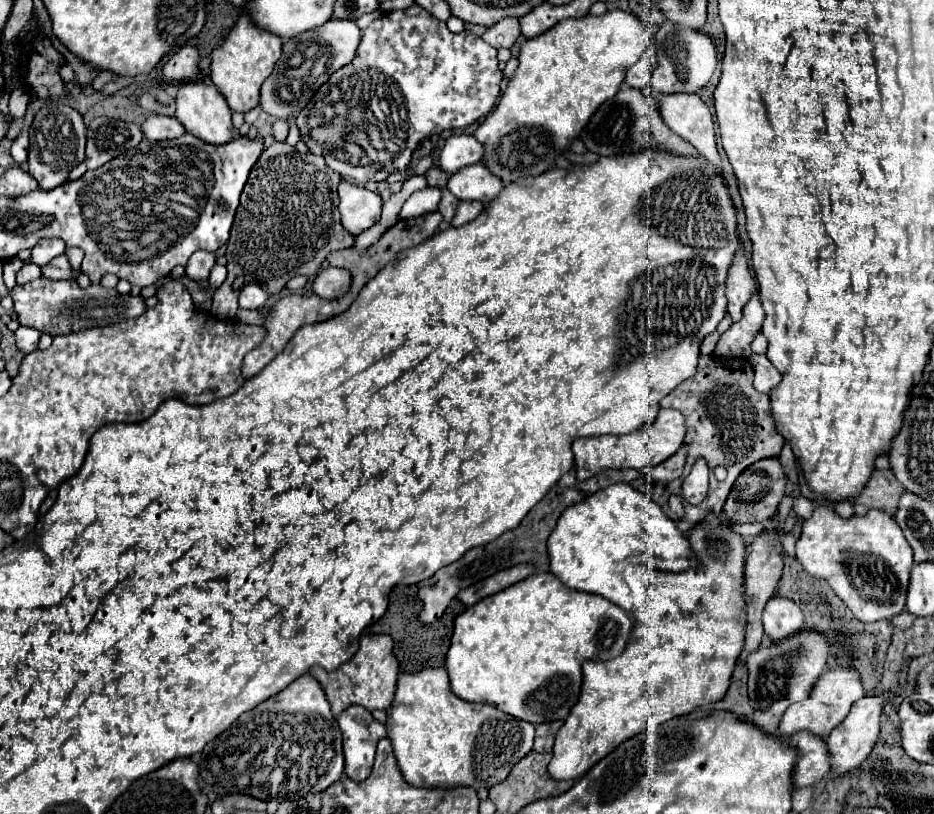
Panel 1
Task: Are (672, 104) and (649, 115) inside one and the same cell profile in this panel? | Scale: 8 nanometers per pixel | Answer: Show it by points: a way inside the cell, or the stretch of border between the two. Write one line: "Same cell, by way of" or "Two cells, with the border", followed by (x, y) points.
Two cells, with the border (655, 96), (661, 117), (669, 126), (669, 129), (672, 129), (674, 134), (680, 135), (685, 141), (693, 145), (703, 157), (706, 157), (706, 160)

